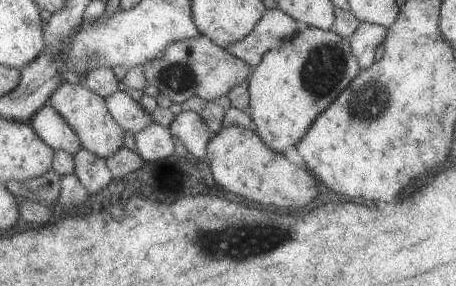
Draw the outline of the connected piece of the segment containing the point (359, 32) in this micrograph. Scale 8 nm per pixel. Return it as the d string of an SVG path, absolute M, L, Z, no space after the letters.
M363 22L357 27L349 42L361 69L375 62L377 47L385 42L387 29L384 26Z

